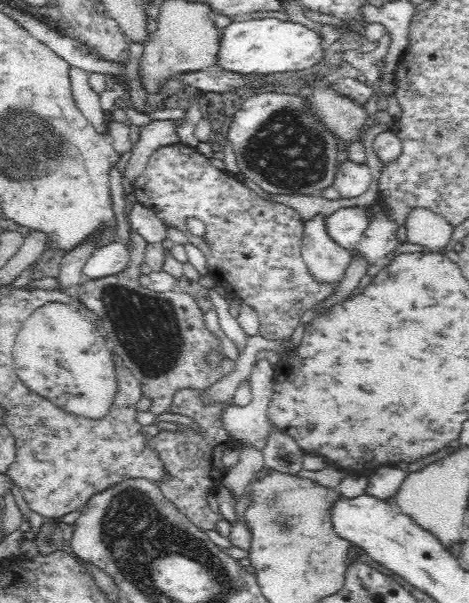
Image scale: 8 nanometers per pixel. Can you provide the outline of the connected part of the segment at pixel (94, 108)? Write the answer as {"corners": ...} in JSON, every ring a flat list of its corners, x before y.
{"corners":[[73,71,69,74,69,82,76,107,86,116,96,133,107,135,105,110,100,104,100,94,92,90,88,82,88,74,82,71]]}

